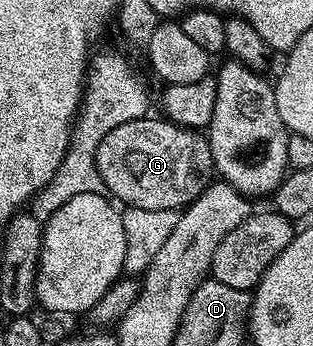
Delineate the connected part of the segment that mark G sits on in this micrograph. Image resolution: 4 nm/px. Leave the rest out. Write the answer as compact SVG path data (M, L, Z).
M158 117L129 120L129 124L117 124L112 130L106 131L101 145L94 147L95 159L106 193L120 203L123 201L124 207L179 212L193 200L197 200L197 196L201 196L201 192L211 185L215 174L215 161L206 137L200 131L176 126L166 117Z

